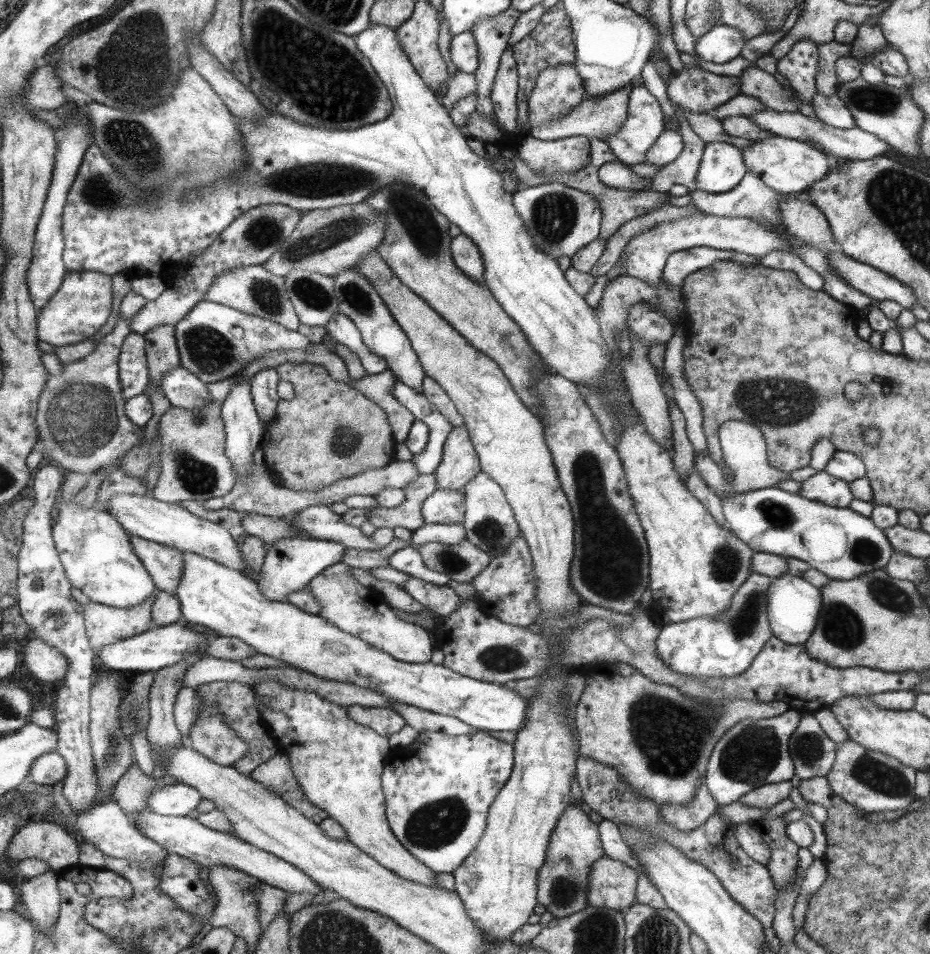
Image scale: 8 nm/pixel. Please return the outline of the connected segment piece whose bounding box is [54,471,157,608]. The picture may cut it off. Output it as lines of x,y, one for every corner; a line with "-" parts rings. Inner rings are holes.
68,471
64,475
62,498
54,523
57,550
73,587
81,590
92,602
115,608
133,608
152,596
156,586
135,553
130,532
116,516
95,506
85,508
71,502
71,498
79,494
89,481
90,476
85,473

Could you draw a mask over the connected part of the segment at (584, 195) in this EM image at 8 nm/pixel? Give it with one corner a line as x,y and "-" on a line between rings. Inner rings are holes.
557,181
531,187
520,186
512,193
512,204
536,248
555,259
560,256
571,258
586,244
598,238
603,213
600,212
599,201
588,192
581,192

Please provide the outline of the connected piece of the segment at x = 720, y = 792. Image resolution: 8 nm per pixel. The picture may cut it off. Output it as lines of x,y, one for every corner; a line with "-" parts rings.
788,709
771,719
743,719
729,727
709,755
704,784
718,807
741,801
744,795
764,785
786,782
795,774
788,742
800,722
800,712

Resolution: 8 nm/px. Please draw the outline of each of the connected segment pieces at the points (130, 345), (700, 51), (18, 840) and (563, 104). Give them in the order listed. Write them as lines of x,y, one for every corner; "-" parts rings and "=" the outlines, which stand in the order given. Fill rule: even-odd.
131,334
120,355
121,385
124,399
131,400
141,394
148,385
147,354
144,350
144,336
=
715,23
705,34
696,38
694,51
703,62
725,64
739,56
740,48
746,41
736,28
=
33,822
12,838
5,856
15,864
31,858
43,860
51,871
64,872
80,863
77,840
57,822
=
572,64
546,68
536,76
536,86
528,98
530,129
569,113
583,96
582,80

